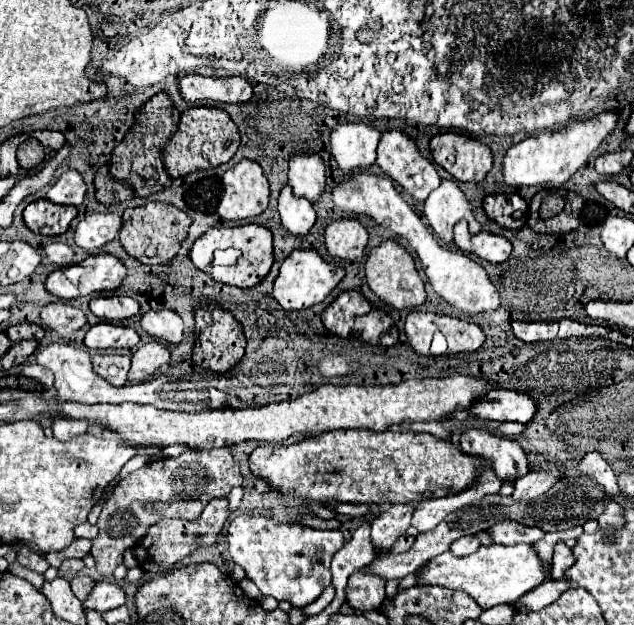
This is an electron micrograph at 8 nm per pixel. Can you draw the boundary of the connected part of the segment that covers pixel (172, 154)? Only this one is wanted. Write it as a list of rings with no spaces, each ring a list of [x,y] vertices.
[[[189,107],[181,113],[177,131],[171,135],[163,149],[163,161],[165,169],[171,177],[187,175],[191,171],[217,167],[221,163],[227,163],[239,147],[239,131],[233,119],[227,115],[227,111],[217,107]]]

